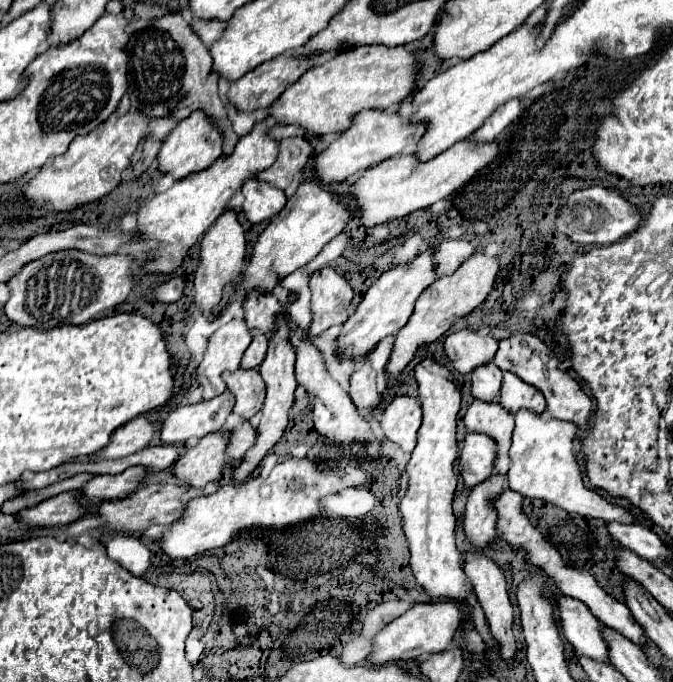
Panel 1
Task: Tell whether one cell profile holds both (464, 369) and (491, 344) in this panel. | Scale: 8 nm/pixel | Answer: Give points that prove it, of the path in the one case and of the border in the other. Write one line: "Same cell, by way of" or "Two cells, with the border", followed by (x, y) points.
Same cell, by way of (479, 353)

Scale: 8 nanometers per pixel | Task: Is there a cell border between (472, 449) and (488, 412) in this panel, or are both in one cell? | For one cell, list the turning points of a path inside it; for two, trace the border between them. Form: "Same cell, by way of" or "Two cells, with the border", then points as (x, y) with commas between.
Two cells, with the border (468, 433), (484, 433), (485, 435), (492, 437), (493, 441), (497, 444), (497, 452), (495, 462), (493, 465), (493, 474)

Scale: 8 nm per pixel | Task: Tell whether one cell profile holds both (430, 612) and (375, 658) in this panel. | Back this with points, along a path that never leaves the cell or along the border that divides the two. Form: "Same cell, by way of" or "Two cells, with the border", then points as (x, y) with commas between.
Same cell, by way of (410, 640)

